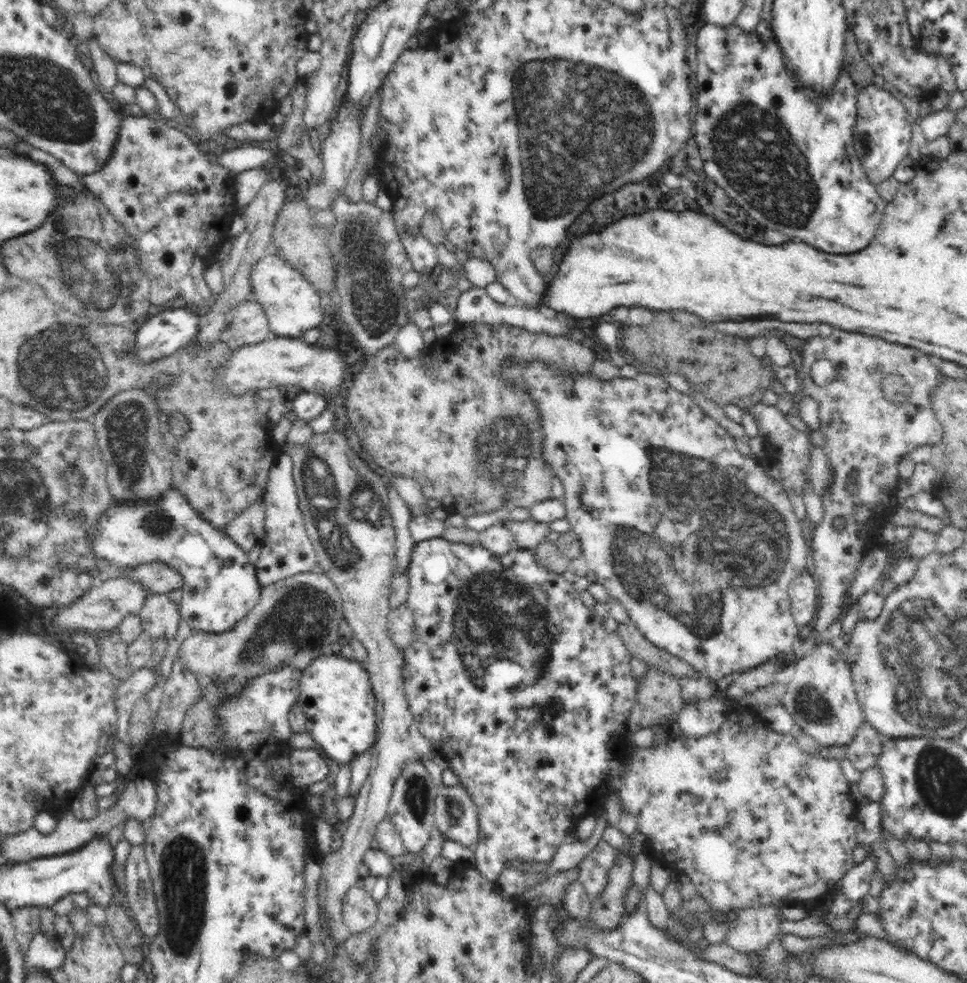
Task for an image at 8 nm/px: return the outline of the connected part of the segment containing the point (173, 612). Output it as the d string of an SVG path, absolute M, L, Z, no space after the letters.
M150 593L142 610L139 612L141 626L153 638L173 640L180 620L179 606L174 604L166 594Z

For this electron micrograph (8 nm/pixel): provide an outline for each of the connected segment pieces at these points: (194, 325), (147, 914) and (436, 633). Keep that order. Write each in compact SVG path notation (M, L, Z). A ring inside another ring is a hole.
M171 307L170 310L159 311L156 315L152 315L135 333L133 348L136 357L140 359L140 363L149 363L176 353L195 340L198 334L198 320L200 313L189 307Z
M132 845L125 862L125 896L128 913L146 939L159 931L159 912L143 845Z
M434 538L434 540L428 540L424 542L418 542L413 547L411 561L409 562L409 566L407 568L407 575L409 578L409 596L407 599L406 606L409 608L410 612L414 617L414 638L410 647L407 648L407 651L404 651L403 655L403 681L404 681L404 692L407 698L407 701L410 705L411 713L414 715L414 720L418 725L418 728L421 730L421 733L425 736L425 738L430 742L430 745L433 748L439 748L439 752L441 752L441 757L445 758L446 762L449 762L450 770L458 776L460 782L459 786L465 788L465 791L471 795L472 802L477 806L478 810L478 822L479 822L479 842L474 844L475 851L475 865L478 871L486 877L486 879L490 881L495 881L499 877L499 874L506 869L506 862L509 860L513 860L516 858L521 858L521 860L533 860L534 862L551 862L556 854L556 849L565 842L571 842L569 838L569 833L576 829L578 822L587 815L598 812L600 808L603 807L603 803L606 802L607 795L610 794L610 788L613 784L613 781L618 776L618 768L620 764L626 759L626 756L629 756L627 753L628 750L628 737L630 735L627 728L627 720L631 715L631 710L635 705L635 698L637 695L637 681L632 675L630 671L630 660L632 659L632 654L626 648L626 645L623 643L623 640L613 631L608 632L608 630L604 629L604 626L600 623L599 619L596 615L588 610L588 608L584 607L582 600L580 600L580 593L572 587L572 583L568 583L565 581L564 574L558 574L550 572L546 567L540 566L535 559L535 555L531 550L521 550L516 548L514 550L509 550L506 554L497 555L490 551L490 574L486 574L486 576L478 576L478 578L474 578L474 580L470 580L468 584L466 584L466 572L468 572L468 545L466 544L457 544L456 542L447 542L442 538ZM558 601L560 601L560 615L557 615L558 610ZM548 643L550 643L550 660L548 660L548 664L544 666L544 672L542 672L542 676L536 680L536 682L524 682L524 668L522 666L526 666L526 664L534 664L538 658L542 658L542 656L546 656L546 648L548 648ZM512 660L516 660L518 664L522 664L522 666L512 666Z

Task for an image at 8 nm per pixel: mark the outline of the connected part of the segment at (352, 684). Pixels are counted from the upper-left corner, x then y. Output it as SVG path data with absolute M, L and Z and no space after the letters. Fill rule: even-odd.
M330 651L328 654L317 656L302 669L297 702L307 718L306 727L309 734L324 749L324 752L338 763L338 766L350 764L361 752L370 750L376 744L378 736L375 696L367 671L362 669L356 660L350 660Z

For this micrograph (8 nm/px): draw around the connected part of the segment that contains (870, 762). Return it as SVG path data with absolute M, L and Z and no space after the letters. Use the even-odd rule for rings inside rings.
M864 721L859 725L852 743L845 747L845 757L856 770L864 772L877 766L883 748L878 734L879 732L873 726Z

